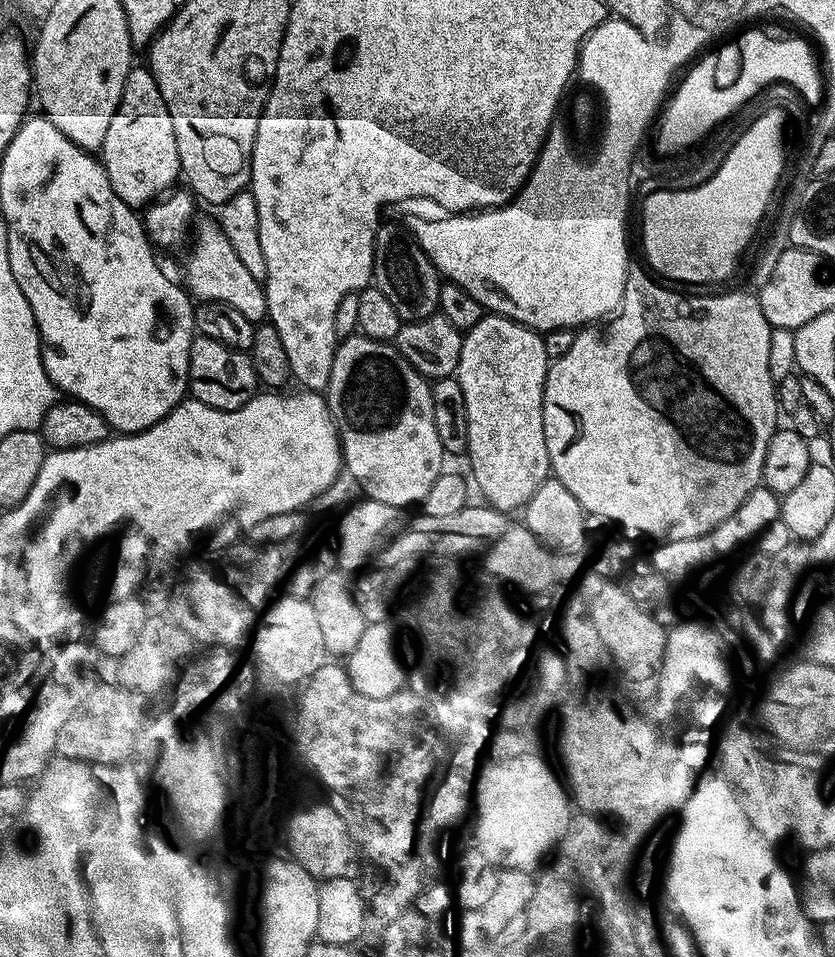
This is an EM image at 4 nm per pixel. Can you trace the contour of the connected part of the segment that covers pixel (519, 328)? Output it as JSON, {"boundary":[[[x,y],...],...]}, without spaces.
{"boundary":[[[486,314],[470,331],[463,333],[462,354],[458,358],[455,378],[462,386],[466,402],[468,450],[466,459],[472,467],[474,488],[485,496],[487,503],[499,512],[509,514],[523,509],[525,502],[538,490],[543,480],[549,479],[550,465],[544,437],[544,383],[549,359],[544,337],[532,328],[514,322],[508,316]]]}

